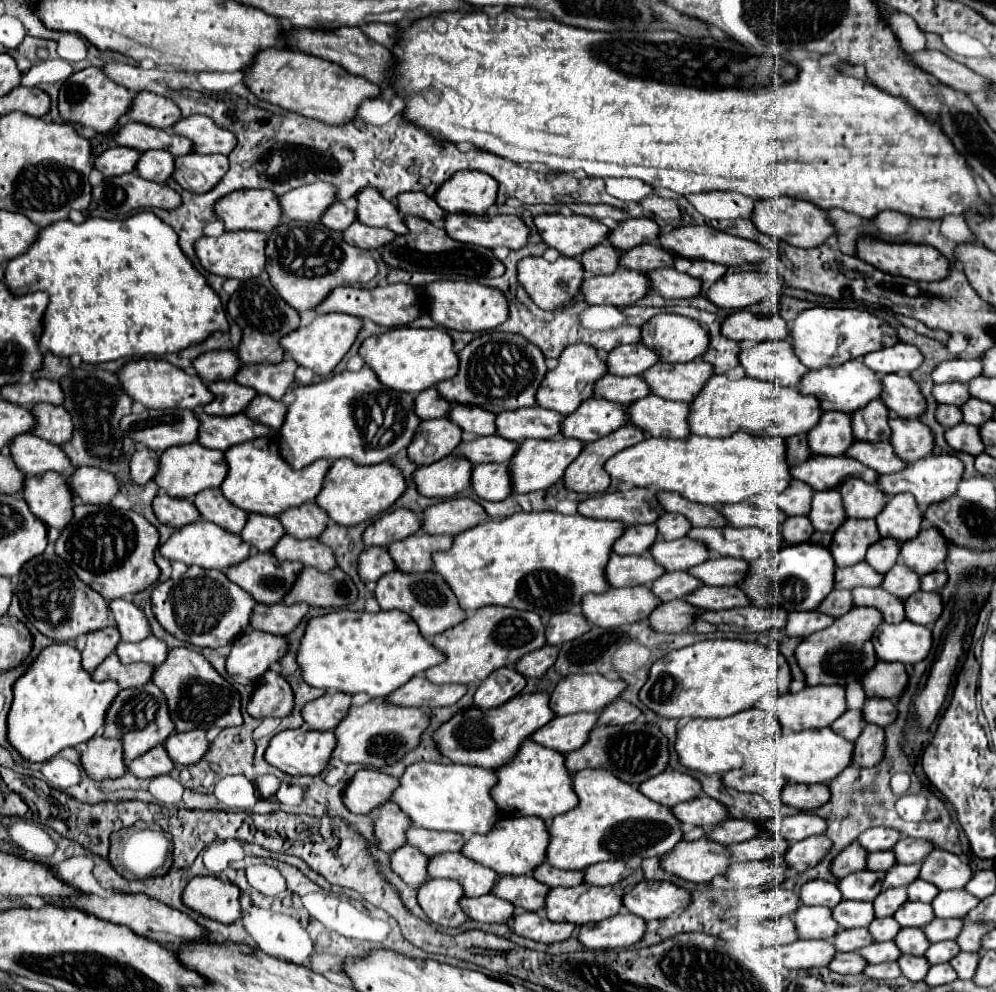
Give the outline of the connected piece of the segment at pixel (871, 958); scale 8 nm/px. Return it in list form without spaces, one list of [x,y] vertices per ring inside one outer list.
[[[889,941],[889,943],[873,943],[873,945],[863,947],[859,953],[863,953],[863,957],[865,957],[869,963],[897,961],[899,955],[901,955],[901,951],[899,951],[899,947],[895,945],[895,941]]]

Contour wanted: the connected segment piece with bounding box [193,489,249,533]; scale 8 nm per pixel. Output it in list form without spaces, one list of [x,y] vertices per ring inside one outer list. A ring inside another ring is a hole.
[[[207,489],[207,491],[199,493],[199,497],[195,497],[193,503],[197,505],[203,519],[207,519],[227,531],[241,533],[241,529],[247,523],[249,513],[235,507],[229,499],[225,499],[221,489]]]

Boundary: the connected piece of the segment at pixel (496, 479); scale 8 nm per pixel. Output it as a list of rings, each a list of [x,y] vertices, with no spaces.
[[[483,463],[473,467],[473,491],[487,501],[503,501],[513,493],[507,463]]]

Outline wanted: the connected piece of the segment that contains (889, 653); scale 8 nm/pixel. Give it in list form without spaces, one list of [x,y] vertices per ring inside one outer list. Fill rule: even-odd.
[[[907,619],[897,625],[883,623],[875,633],[875,653],[879,653],[881,661],[915,665],[929,655],[931,645],[931,629]]]

